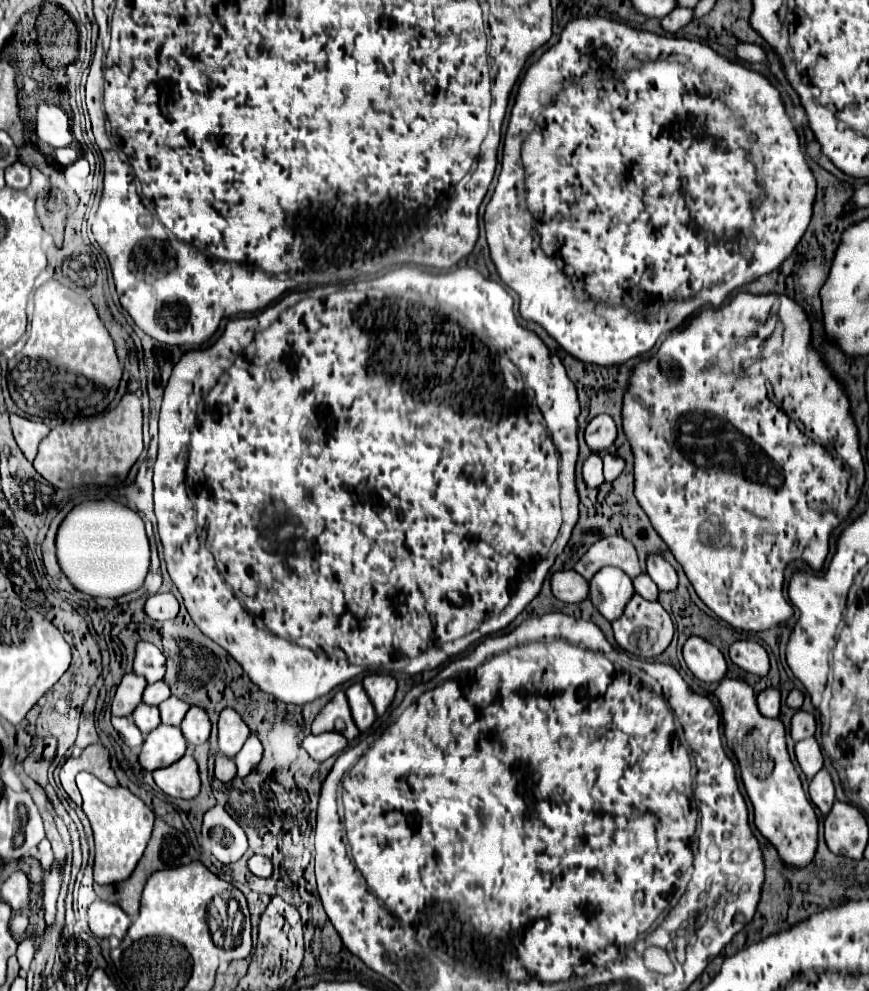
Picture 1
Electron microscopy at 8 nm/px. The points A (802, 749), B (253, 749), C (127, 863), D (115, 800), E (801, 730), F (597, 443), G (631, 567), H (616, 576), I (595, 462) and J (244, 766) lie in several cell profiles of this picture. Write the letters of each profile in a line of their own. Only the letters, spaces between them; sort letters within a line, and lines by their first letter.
A
B J
C D
E
F
G
H
I

